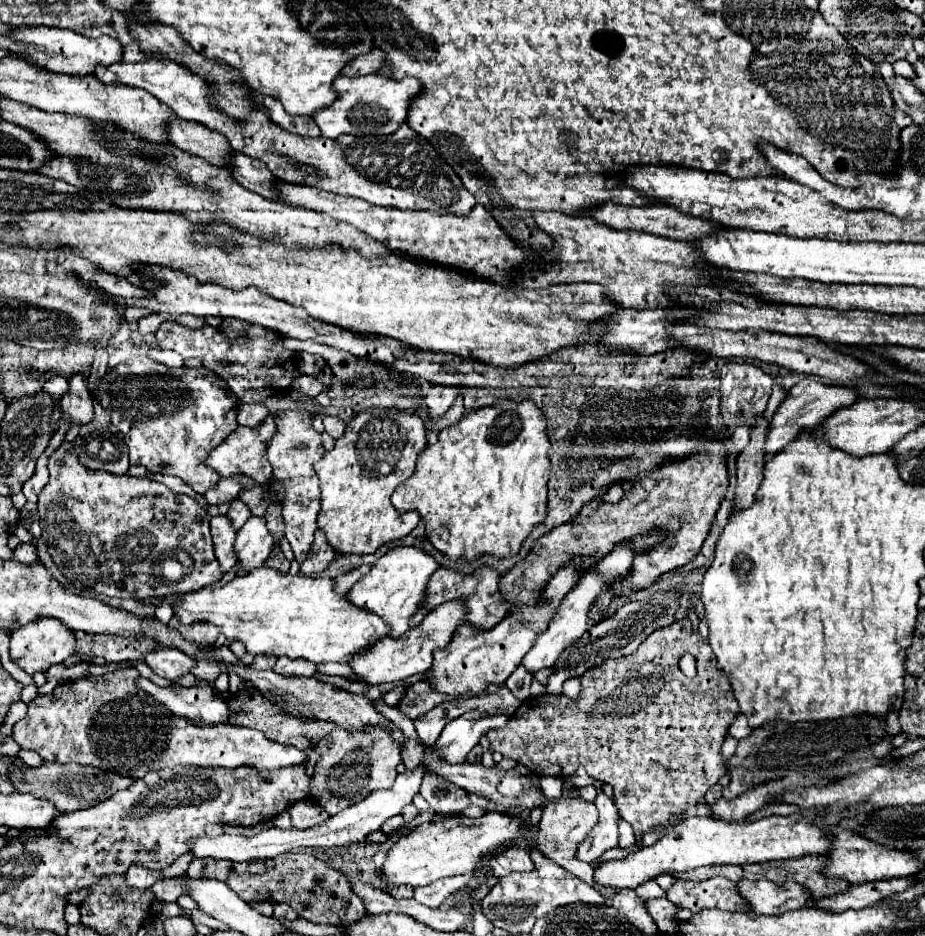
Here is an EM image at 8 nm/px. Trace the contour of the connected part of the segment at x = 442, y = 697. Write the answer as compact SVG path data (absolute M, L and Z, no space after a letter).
M416 681L414 685L410 685L402 697L402 701L398 703L398 709L410 717L412 721L420 719L422 715L426 715L428 711L432 711L434 707L442 705L442 703L448 703L448 701L458 701L458 699L466 699L466 695L462 697L450 697L446 693L440 693L436 691L430 683L426 681Z

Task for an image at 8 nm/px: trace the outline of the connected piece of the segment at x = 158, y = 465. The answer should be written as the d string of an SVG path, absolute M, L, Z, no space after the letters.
M135 354L132 356L132 367L124 363L116 365L112 371L106 373L104 381L100 381L96 397L100 399L102 407L110 413L112 423L124 435L124 441L130 447L130 465L144 465L152 473L182 477L196 493L202 495L208 489L214 489L222 479L220 473L206 465L210 449L218 447L224 441L224 437L228 437L238 427L236 405L224 393L228 385L208 369L202 369L202 377L192 377L192 373L182 375L176 369L170 369L166 365L152 365L146 360L151 360L155 364L149 357Z

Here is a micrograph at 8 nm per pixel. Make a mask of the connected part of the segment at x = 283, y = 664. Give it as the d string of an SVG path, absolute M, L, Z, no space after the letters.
M280 657L278 663L274 665L274 671L282 675L304 675L304 677L314 677L318 673L314 663L302 659L288 659L288 657Z

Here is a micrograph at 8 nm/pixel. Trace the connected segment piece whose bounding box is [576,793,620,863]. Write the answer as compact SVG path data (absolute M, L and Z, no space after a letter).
M600 793L594 803L598 807L600 819L598 819L596 827L590 831L590 835L580 843L578 853L576 853L576 857L580 861L588 861L588 863L598 861L608 849L618 847L620 813L616 809L616 803L612 799L608 799L604 793Z

